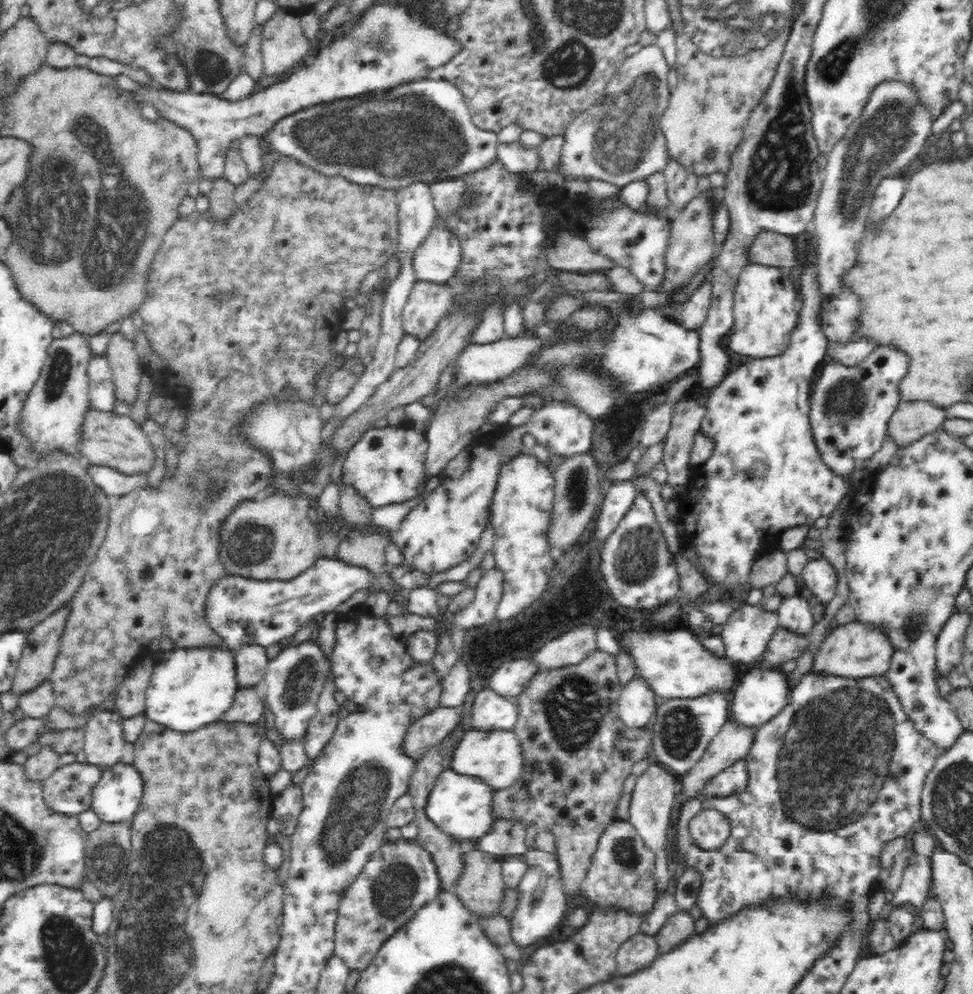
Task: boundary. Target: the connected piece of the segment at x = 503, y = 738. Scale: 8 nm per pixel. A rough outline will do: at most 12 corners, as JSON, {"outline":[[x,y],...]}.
{"outline":[[513,731],[464,732],[449,768],[507,789],[523,769]]}

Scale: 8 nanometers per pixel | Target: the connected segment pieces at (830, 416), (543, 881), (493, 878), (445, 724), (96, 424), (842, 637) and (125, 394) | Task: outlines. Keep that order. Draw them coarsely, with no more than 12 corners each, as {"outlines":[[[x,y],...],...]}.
{"outlines":[[[875,348],[826,361],[808,417],[841,477],[874,456],[908,363]],[[532,848],[510,923],[526,947],[564,920],[568,895],[554,852]],[[465,851],[453,892],[480,920],[500,915],[502,861]],[[462,707],[434,708],[410,721],[404,756],[419,759],[462,721]],[[87,412],[78,456],[147,475],[156,450],[129,415]],[[856,620],[826,634],[812,674],[866,678],[888,672],[893,648]],[[112,334],[104,355],[115,398],[132,404],[145,371],[132,340]]]}

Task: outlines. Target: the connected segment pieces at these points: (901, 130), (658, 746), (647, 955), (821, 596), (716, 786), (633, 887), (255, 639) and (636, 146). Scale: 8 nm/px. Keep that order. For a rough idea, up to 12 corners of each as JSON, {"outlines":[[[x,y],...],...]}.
{"outlines":[[[882,82],[826,155],[811,223],[829,341],[855,340],[856,258],[886,177],[922,154],[935,115]],[[728,692],[658,703],[651,759],[678,776],[728,722]],[[631,936],[615,954],[618,976],[648,968],[654,936]],[[826,558],[810,559],[800,575],[819,603],[836,597],[838,573]],[[739,760],[711,778],[698,798],[718,801],[743,791],[748,773]],[[629,821],[598,839],[580,892],[647,914],[655,855]],[[318,557],[287,581],[224,576],[208,621],[266,649],[336,612],[374,574]],[[655,42],[569,123],[557,165],[518,176],[622,188],[662,171],[670,70]]]}

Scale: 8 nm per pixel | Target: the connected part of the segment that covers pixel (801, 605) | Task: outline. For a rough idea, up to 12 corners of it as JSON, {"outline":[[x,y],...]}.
{"outline":[[785,598],[777,613],[780,626],[809,633],[815,623],[808,599]]}

